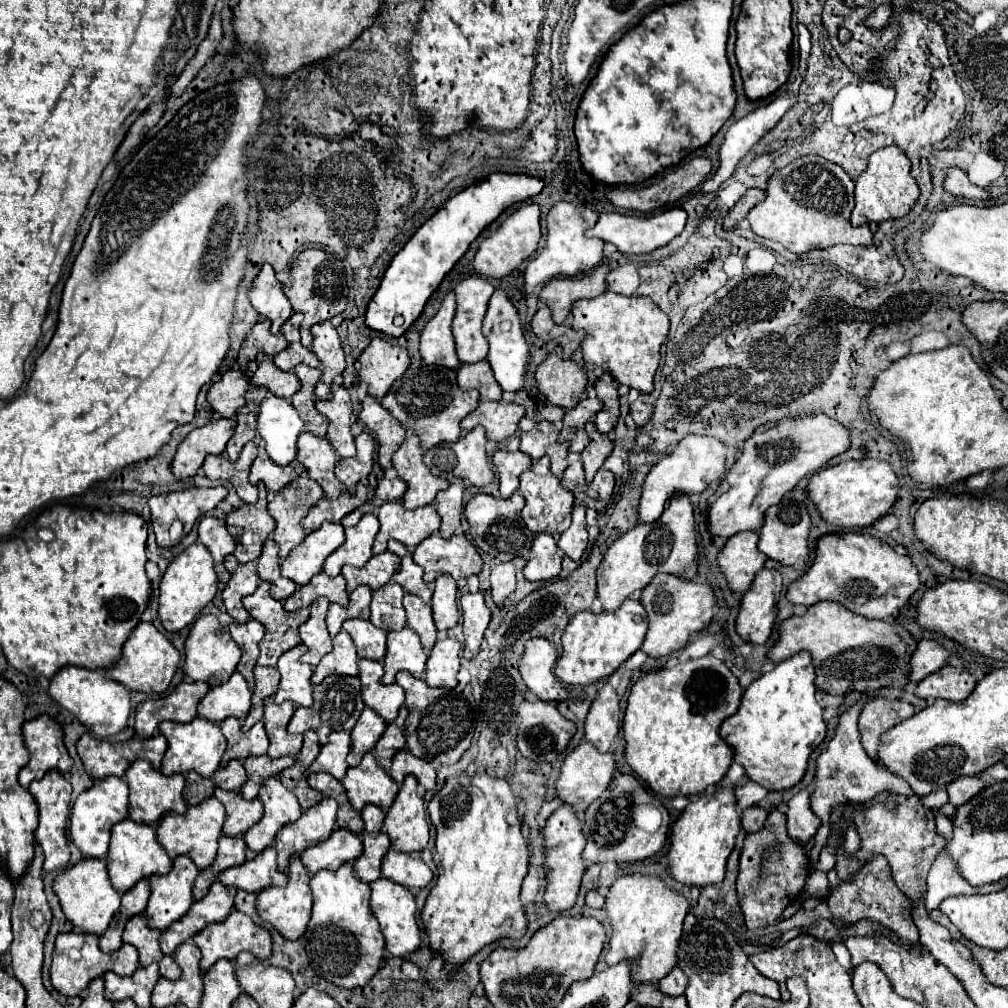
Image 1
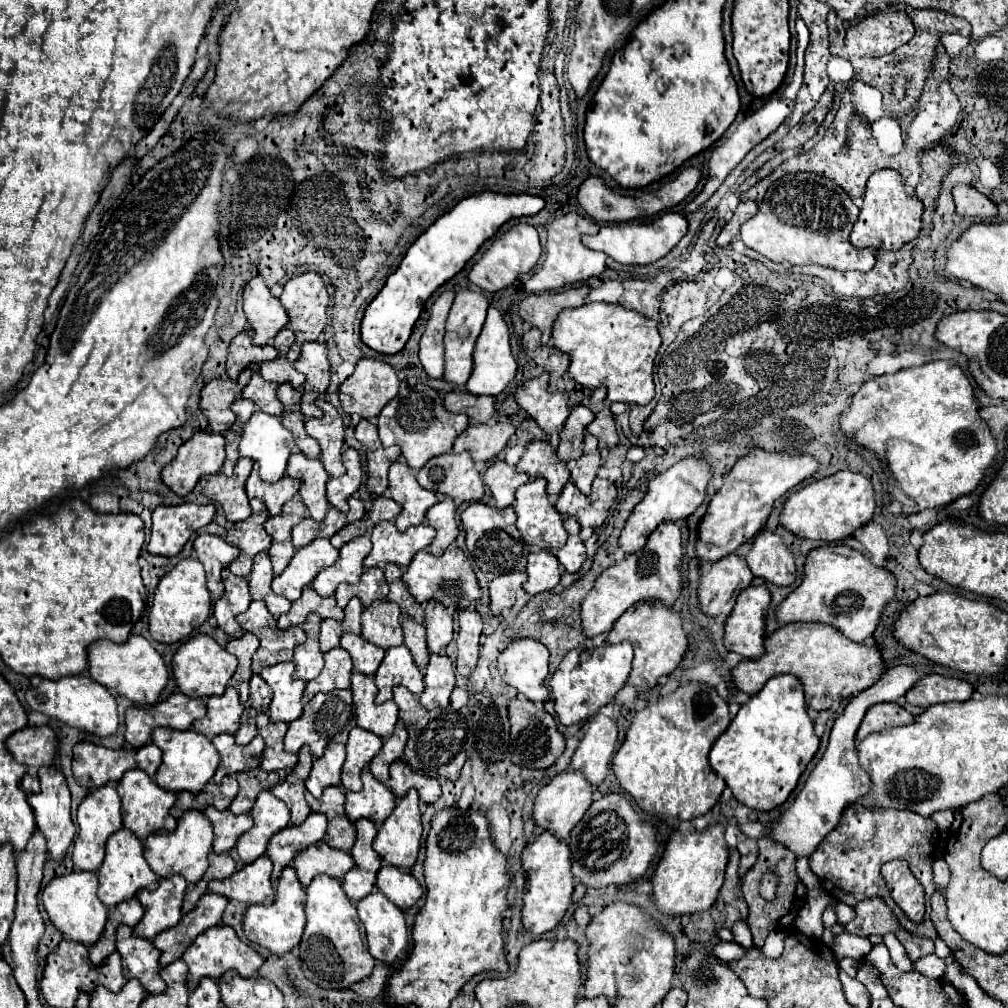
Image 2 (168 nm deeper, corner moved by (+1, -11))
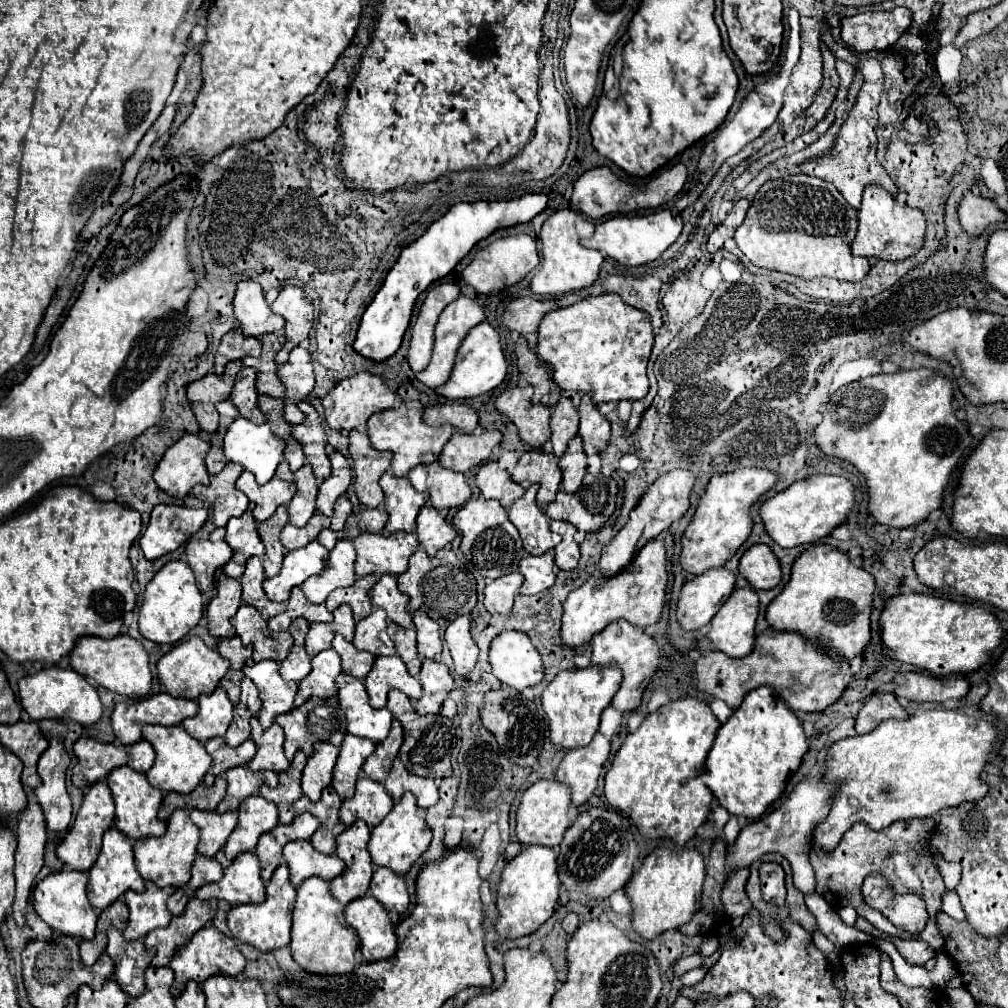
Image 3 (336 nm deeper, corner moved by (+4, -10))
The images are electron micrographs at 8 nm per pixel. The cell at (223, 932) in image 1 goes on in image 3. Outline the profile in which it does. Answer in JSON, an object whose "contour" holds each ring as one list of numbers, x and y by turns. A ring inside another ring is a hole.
{"contour":[[203,927,201,931,197,931,197,935,193,935,193,939,175,951,169,967,173,969,175,973,175,981,173,981,173,989,171,993,173,995,179,995,179,991,183,989,183,985,187,981,197,981,197,983,203,983,207,977,211,975,217,975,217,973,225,973,225,975,241,975,241,971,245,969,245,957,239,953,239,949,235,947,233,939,223,935,221,931,217,931,215,927]]}

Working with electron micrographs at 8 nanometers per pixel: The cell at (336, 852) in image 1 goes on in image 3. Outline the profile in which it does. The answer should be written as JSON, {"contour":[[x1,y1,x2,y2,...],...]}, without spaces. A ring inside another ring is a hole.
{"contour":[[293,841,283,847,283,857,289,867,289,881,293,887,299,887,309,877,321,877,333,881,341,875,345,863,337,855,325,855,313,851,309,841]]}

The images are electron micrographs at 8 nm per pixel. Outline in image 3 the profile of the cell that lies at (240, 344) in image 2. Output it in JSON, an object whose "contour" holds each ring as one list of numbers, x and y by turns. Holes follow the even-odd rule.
{"contour":[[235,327,221,339,221,345,215,355,215,373,223,375,223,369,229,361,243,359,247,355,259,355,259,353,261,353,259,339,243,337,243,331,239,327]]}

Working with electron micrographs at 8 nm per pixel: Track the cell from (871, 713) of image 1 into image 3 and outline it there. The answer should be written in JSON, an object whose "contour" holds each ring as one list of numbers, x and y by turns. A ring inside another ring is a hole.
{"contour":[[873,693,859,709,855,717,855,729,859,735,863,735,885,719,907,719,907,713,893,693]]}

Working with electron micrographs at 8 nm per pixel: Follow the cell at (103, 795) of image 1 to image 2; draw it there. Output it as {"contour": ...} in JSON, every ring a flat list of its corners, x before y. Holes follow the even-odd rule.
{"contour":[[112,784,102,786,92,790,82,804,78,806,76,812,76,822,78,822,78,834,74,840,74,852,72,852,72,862,80,870,90,870,96,872,104,860,104,844,108,836,112,836,116,830,122,828,122,810,120,810,120,796]]}

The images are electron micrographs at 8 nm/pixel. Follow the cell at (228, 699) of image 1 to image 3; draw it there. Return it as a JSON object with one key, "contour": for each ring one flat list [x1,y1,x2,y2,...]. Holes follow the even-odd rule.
{"contour":[[217,687,211,695,201,695,197,699,197,705,197,715,183,721,185,731,201,743,205,743,211,737,223,737,233,719,233,705,227,693,221,687]]}

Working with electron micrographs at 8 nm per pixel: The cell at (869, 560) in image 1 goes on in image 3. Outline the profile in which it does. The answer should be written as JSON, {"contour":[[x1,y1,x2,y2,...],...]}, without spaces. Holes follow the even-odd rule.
{"contour":[[817,545,803,551,791,569,791,579,769,603,765,619,775,631,795,631,817,641,819,647,847,661,859,657,871,639,869,615,873,601,873,577,855,567,849,557,835,547]]}

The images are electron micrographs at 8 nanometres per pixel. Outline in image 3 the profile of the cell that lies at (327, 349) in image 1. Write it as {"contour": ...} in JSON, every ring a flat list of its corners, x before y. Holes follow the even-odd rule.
{"contour":[[295,347,289,353,289,361,285,365,277,367,277,377,283,381,287,393,285,393,285,403,305,399,313,387,315,387,315,375,313,375,313,365,311,365,311,355,307,349]]}

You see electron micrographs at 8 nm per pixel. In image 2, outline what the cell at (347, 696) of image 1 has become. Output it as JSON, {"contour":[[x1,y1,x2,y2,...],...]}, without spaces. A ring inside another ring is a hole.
{"contour":[[332,690,328,694,318,694,314,696,306,708,304,714,288,724,288,734,284,738,284,748,286,752,298,752,304,744,310,746,312,754,318,758,328,742,346,742,348,732,356,726,356,714,354,714,354,704,352,704,352,690]]}

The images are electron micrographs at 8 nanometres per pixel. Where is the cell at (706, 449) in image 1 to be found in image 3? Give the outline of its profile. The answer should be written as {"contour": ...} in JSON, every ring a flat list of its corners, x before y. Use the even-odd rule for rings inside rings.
{"contour":[[673,469,665,475,661,475,649,489,647,493,641,497,639,505,631,511,629,515,629,523,613,537,613,541,609,543,609,547,605,545,601,551,601,559,599,559,599,569,603,573,603,577,613,577,617,573,621,573,637,555,637,551,649,541,655,539,659,533,667,531,669,525,673,521,679,521,687,509,689,509,689,493,693,489,695,477,689,471,681,471,681,469]]}

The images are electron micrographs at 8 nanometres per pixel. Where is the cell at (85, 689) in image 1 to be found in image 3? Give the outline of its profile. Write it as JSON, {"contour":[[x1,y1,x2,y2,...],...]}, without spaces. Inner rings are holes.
{"contour":[[47,665,45,669,37,671,35,675,25,675,17,683,19,689,19,701,23,709,29,713,33,721,41,719,73,719,83,725,93,725,101,719,103,705,99,701,99,695,91,683,83,675,79,675,73,669,63,669,57,665]]}

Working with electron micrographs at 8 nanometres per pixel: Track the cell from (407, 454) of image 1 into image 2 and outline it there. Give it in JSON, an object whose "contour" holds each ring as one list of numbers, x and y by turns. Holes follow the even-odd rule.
{"contour":[[396,460,390,466,388,480,390,480,390,496,402,504,402,512,396,518,396,528,406,530,408,526,422,524,428,508,432,508,438,502,436,494,424,490,416,482,416,474,402,460]]}

